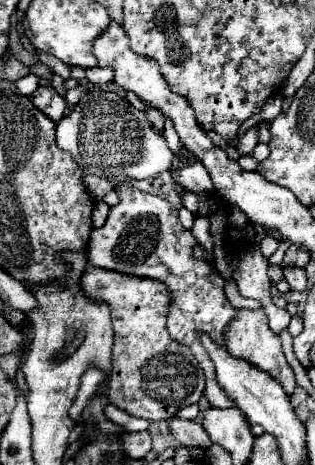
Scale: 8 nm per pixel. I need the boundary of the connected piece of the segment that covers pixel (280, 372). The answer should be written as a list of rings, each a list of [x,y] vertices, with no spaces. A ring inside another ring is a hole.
[[[257,309],[257,311],[237,311],[237,319],[231,321],[231,325],[227,327],[225,331],[225,345],[229,349],[231,355],[235,355],[237,359],[241,361],[247,361],[247,363],[253,363],[255,367],[259,367],[261,371],[267,371],[275,381],[281,383],[283,391],[287,395],[291,395],[297,387],[295,383],[295,375],[293,375],[293,369],[291,365],[287,363],[285,355],[283,355],[283,349],[281,349],[281,339],[279,335],[275,335],[269,325],[267,325],[267,315],[263,313],[263,309]]]

